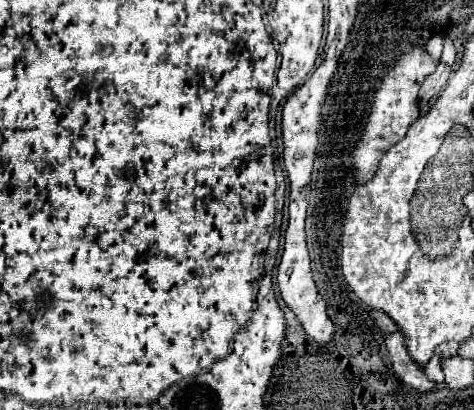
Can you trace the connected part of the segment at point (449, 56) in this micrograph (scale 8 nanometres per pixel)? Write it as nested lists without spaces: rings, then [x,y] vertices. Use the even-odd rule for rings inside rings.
[[[444,35],[443,52],[440,61],[447,63],[449,67],[455,64],[457,50],[447,35]]]

